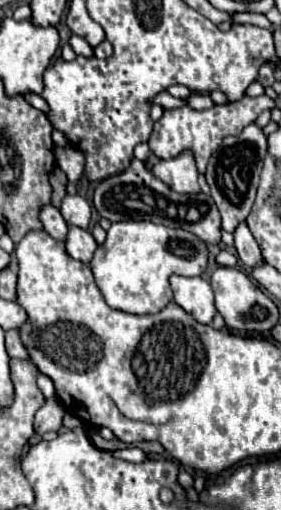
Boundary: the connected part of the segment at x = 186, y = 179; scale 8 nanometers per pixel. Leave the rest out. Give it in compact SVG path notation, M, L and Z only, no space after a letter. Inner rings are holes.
M190 150L180 152L174 158L160 160L152 168L154 176L166 182L174 192L186 192L186 194L198 194L198 168L194 154Z

